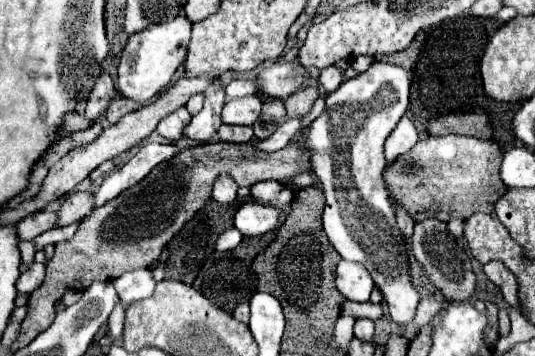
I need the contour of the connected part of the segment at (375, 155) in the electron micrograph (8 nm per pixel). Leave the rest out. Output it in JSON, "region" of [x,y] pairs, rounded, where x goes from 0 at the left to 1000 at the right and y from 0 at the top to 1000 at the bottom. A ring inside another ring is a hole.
{"region":[[[699,174],[680,208],[647,225],[628,258],[613,264],[609,275],[609,309],[602,315],[598,331],[591,331],[572,376],[572,416],[583,421],[583,472],[594,506],[602,511],[606,551],[609,551],[609,584],[606,584],[606,646],[613,657],[613,674],[621,691],[636,708],[643,730],[662,730],[673,736],[695,775],[699,803],[714,820],[718,848],[725,854],[725,876],[733,899],[751,916],[751,944],[759,955],[778,949],[774,927],[774,888],[778,888],[778,860],[789,837],[785,815],[770,798],[766,787],[766,742],[763,742],[763,708],[759,708],[759,680],[751,652],[740,635],[740,607],[736,607],[736,573],[729,562],[725,528],[714,506],[718,472],[721,472],[721,444],[718,444],[718,393],[725,376],[736,365],[736,354],[748,343],[763,303],[763,270],[766,270],[766,208],[736,180],[721,174]]]}

